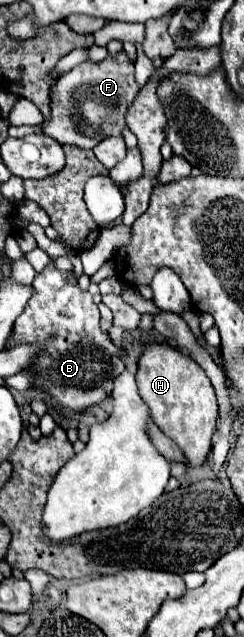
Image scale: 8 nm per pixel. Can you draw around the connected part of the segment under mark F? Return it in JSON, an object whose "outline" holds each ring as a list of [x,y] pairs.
{"outline":[[[125,52],[107,56],[99,64],[85,60],[59,76],[51,90],[51,120],[45,120],[41,128],[59,144],[95,148],[103,138],[123,134],[125,110],[133,102],[135,88],[139,88],[135,82],[135,66]]]}

